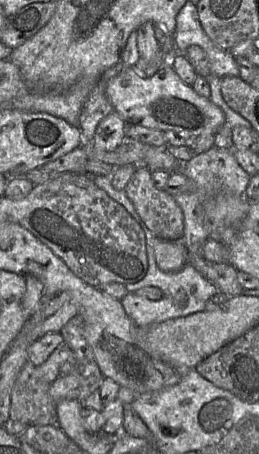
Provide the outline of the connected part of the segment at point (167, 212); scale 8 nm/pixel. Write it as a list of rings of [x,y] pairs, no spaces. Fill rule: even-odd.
[[[147,166],[135,170],[124,190],[138,215],[155,236],[166,240],[182,239],[182,209],[172,195],[155,186]]]

